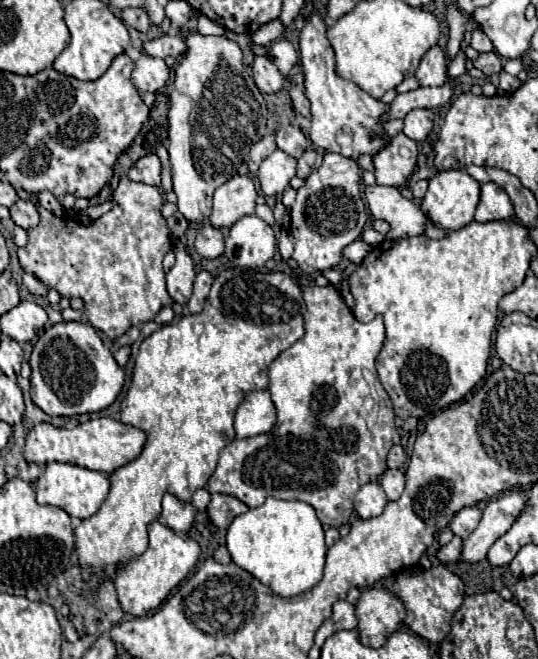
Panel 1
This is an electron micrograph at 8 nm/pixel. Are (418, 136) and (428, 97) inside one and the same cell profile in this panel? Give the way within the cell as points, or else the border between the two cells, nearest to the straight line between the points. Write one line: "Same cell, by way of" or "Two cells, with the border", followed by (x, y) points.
Two cells, with the border (402, 119), (405, 119), (405, 116), (407, 116), (407, 114), (411, 112), (411, 110), (425, 108), (437, 110)

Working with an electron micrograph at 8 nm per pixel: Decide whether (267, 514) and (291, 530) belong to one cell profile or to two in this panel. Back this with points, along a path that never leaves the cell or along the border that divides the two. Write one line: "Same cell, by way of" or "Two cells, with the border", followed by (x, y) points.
Same cell, by way of (280, 511)

